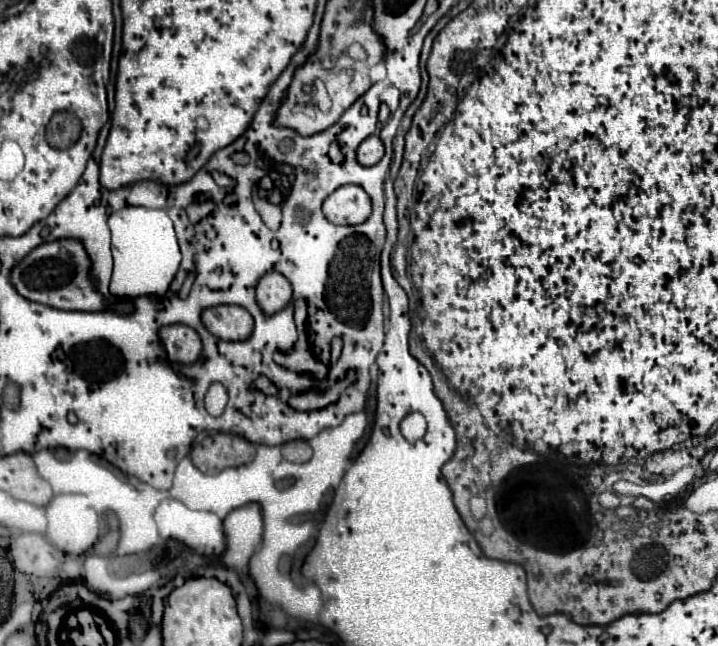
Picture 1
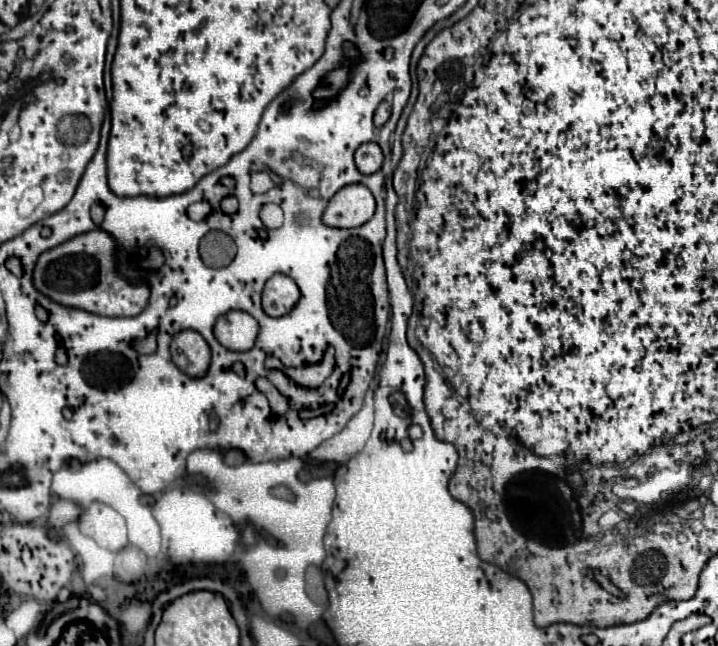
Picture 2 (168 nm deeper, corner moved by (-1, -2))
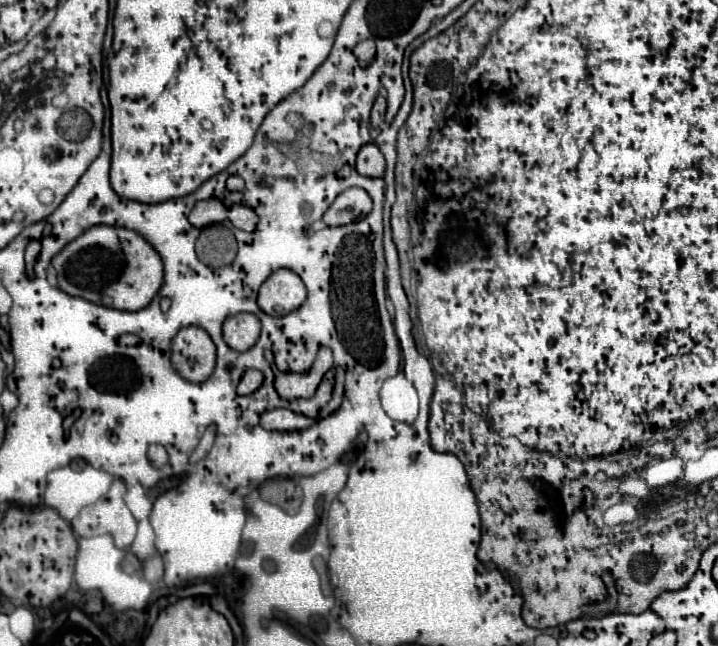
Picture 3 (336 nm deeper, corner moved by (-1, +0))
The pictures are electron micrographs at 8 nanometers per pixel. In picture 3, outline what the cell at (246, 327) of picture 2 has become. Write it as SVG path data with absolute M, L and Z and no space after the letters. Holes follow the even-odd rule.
M253 313L231 315L223 323L223 339L235 351L247 351L255 345L261 331L261 321Z

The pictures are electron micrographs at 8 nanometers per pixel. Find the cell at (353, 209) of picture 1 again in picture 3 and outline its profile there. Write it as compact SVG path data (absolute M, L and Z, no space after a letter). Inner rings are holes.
M351 187L347 191L343 191L333 205L325 211L323 221L329 227L337 227L337 225L347 225L351 221L357 221L361 217L365 217L371 211L371 197L359 189L359 187Z

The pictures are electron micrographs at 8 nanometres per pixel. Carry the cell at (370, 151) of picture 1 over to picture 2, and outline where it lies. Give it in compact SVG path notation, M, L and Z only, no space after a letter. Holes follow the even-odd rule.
M363 143L357 151L355 151L355 165L361 173L371 175L375 171L381 169L383 165L383 153L381 147L377 143Z

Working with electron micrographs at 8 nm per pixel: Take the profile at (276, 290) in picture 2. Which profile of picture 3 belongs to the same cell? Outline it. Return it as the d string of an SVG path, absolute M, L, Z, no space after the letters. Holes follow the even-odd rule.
M277 269L259 289L257 303L267 315L287 315L307 299L305 283L291 269Z

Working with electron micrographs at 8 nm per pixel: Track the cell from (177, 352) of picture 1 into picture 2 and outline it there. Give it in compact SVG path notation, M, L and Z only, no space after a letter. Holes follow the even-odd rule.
M181 331L171 341L173 363L189 377L201 377L209 369L211 351L197 331Z

